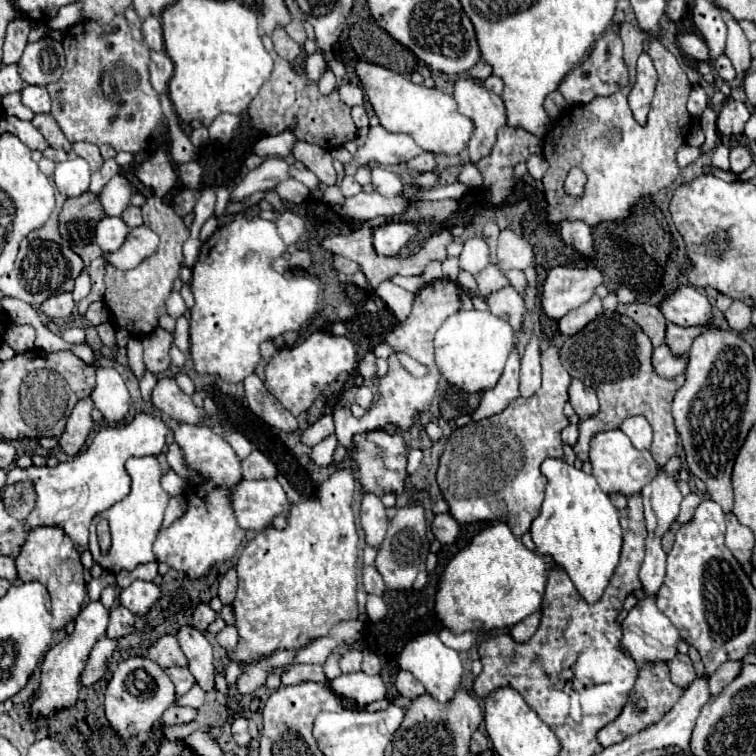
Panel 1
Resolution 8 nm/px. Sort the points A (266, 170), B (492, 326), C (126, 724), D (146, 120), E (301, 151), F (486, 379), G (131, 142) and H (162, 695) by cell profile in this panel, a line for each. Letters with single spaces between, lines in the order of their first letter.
A
B F
C H
D G
E

